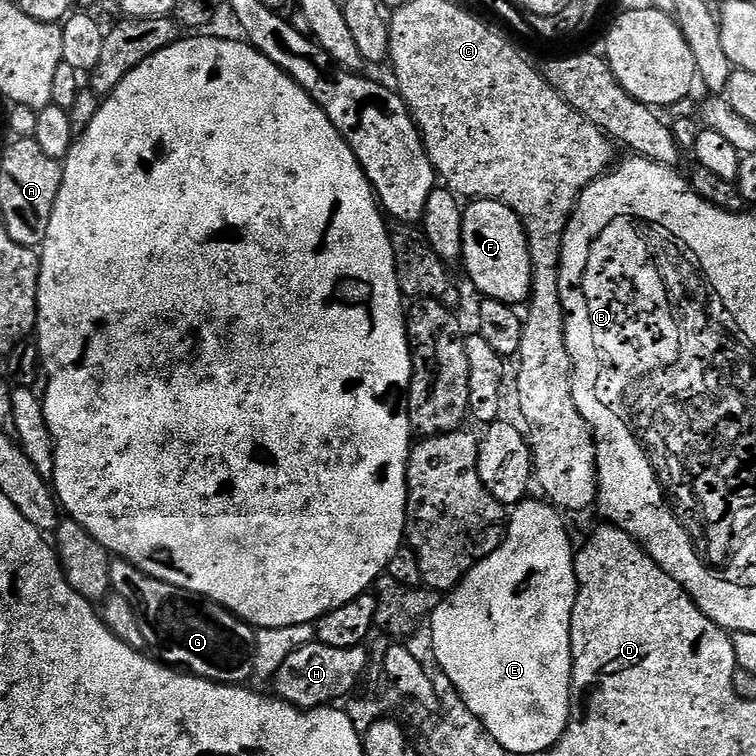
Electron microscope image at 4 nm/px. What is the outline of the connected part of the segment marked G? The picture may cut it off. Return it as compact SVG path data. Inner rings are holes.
M119 558L113 559L108 565L111 591L115 595L126 598L130 606L135 609L137 624L141 628L147 647L159 663L179 670L190 676L197 676L215 684L243 685L249 679L252 668L252 640L244 636L249 625L245 624L239 616L233 616L227 608L219 607L200 598L193 598L187 592L170 586L161 580L150 578L146 573L140 572L128 561Z

